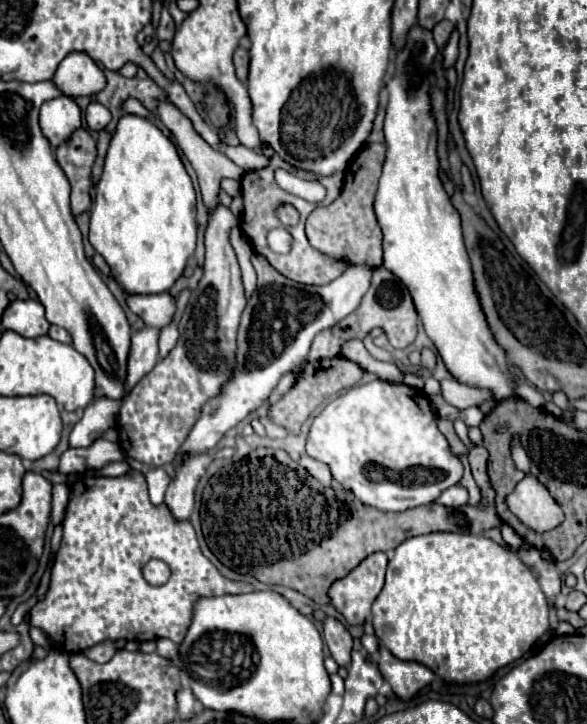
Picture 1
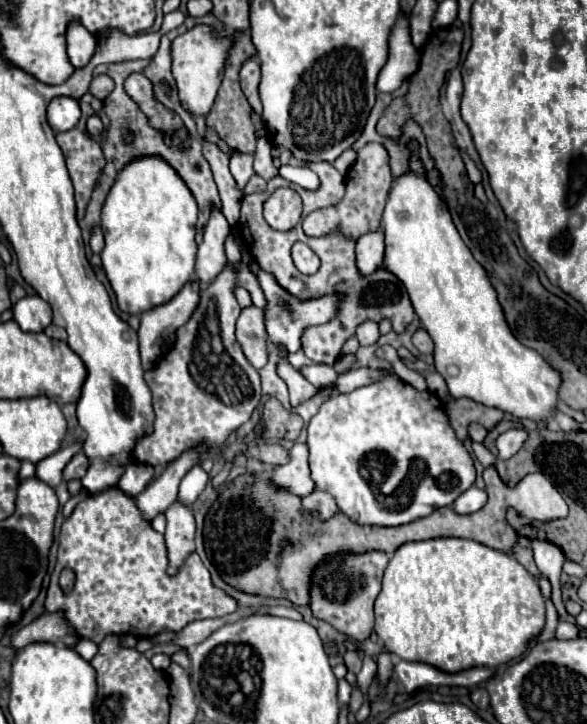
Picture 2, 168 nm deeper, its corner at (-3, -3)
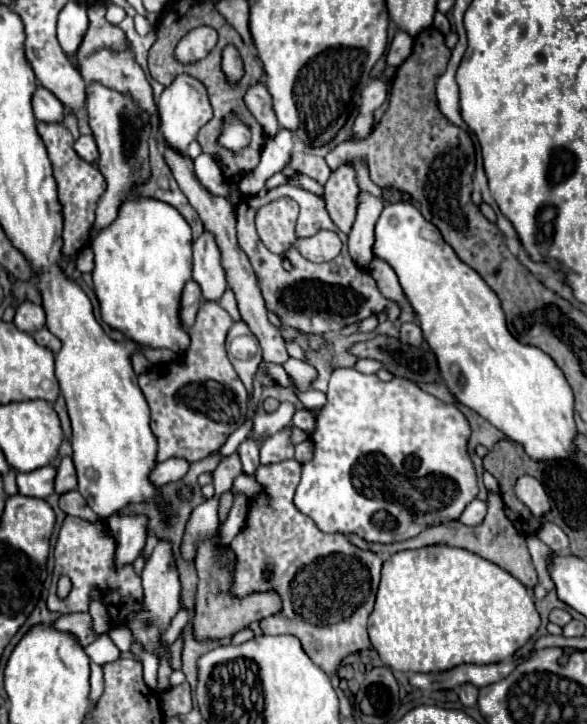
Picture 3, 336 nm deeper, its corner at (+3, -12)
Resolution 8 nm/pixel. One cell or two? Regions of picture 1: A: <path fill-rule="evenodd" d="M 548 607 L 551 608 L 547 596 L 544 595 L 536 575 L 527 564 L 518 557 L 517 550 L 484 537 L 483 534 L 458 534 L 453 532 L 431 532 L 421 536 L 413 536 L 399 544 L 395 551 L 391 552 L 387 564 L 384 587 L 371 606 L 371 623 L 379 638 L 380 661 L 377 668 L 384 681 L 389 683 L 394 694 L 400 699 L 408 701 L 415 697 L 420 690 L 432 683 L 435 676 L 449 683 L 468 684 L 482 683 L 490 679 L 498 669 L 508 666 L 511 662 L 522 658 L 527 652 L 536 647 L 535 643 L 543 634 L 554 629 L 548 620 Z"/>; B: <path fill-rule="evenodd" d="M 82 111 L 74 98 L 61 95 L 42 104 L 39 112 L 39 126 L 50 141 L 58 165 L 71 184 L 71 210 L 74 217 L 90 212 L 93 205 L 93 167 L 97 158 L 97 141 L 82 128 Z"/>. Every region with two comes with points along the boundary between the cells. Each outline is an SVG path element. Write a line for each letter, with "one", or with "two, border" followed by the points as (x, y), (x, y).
A: two, border (380, 644), (400, 659), (423, 663), (435, 675)
B: two, border (81, 127), (77, 127), (64, 141), (53, 149)

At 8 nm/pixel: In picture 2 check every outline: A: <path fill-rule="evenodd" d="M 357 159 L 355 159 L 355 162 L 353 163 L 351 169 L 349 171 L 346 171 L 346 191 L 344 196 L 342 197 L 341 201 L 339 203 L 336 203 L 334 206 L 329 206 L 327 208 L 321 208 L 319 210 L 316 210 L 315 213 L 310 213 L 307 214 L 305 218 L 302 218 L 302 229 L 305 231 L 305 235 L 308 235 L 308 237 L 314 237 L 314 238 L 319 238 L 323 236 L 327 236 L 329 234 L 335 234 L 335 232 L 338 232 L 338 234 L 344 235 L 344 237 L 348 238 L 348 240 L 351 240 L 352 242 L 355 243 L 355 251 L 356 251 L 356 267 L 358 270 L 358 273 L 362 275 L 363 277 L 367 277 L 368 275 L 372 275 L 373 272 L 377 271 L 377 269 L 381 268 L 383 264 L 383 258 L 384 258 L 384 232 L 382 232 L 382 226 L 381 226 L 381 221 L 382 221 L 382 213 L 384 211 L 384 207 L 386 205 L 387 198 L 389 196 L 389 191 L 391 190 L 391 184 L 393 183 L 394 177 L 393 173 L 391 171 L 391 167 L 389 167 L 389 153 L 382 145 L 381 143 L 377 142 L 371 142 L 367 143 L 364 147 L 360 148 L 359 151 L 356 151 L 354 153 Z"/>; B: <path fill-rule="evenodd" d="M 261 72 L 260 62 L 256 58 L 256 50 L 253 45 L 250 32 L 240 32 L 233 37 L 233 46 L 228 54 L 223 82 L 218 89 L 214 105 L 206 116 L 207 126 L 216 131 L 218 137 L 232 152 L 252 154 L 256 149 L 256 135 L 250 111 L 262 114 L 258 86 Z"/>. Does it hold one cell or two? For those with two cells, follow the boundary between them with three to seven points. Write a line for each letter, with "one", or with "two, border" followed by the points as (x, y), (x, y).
A: two, border (381, 230), (367, 232), (355, 243)
B: two, border (255, 58), (247, 58), (241, 64), (238, 71), (240, 90), (252, 109)

